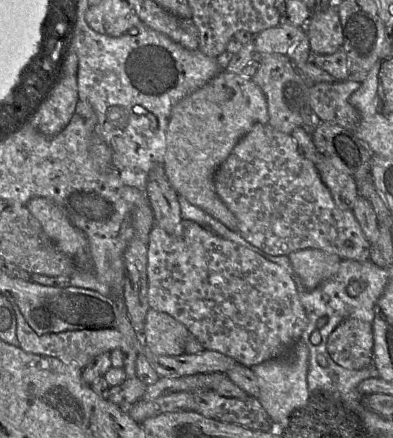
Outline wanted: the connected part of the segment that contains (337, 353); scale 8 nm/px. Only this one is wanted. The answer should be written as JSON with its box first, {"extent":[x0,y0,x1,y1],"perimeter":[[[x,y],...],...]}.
{"extent":[327,318,373,370],"perimeter":[[[356,318],[343,320],[330,334],[327,350],[339,366],[361,370],[373,364],[373,326]]]}

